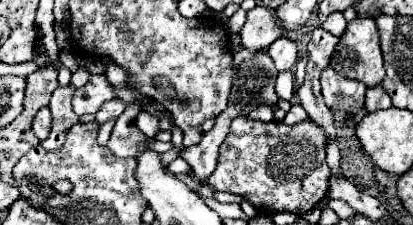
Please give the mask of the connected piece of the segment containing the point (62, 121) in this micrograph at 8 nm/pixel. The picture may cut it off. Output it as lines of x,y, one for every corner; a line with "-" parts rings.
69,84
69,86
59,86
55,92
53,92
53,98
49,102
49,108
51,108
51,116
53,116
53,122
51,122
51,132
49,136
41,142
43,148
47,150
55,150
63,144
65,140
65,132
67,128
71,128
71,124
77,124
79,122
79,116
73,112
71,108
71,100
73,100
73,94
75,94
75,86

